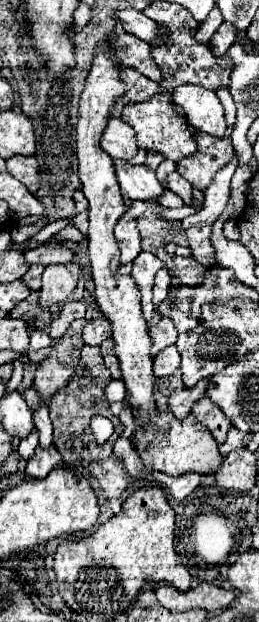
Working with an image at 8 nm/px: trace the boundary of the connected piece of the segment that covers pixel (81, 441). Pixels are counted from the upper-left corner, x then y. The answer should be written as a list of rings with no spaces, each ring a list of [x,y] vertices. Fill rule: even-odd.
[[[84,345],[82,347],[82,359],[76,367],[76,373],[72,377],[72,381],[68,383],[66,389],[58,391],[52,399],[50,399],[50,419],[52,419],[52,425],[54,425],[54,445],[56,449],[60,451],[64,463],[68,467],[80,467],[80,465],[90,465],[94,461],[104,461],[110,457],[112,453],[112,445],[114,445],[114,439],[120,437],[122,433],[122,423],[120,419],[116,419],[110,409],[108,409],[108,401],[104,397],[104,389],[106,385],[110,383],[110,371],[104,367],[104,361],[102,361],[102,353],[100,353],[100,347],[90,347],[90,345]],[[92,415],[104,415],[108,417],[116,431],[114,435],[104,443],[96,443],[92,433],[90,433],[90,417]]]

